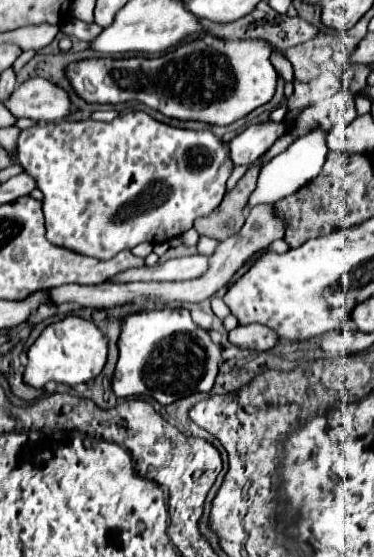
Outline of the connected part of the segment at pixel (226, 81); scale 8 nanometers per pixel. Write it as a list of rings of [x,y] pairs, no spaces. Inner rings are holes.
[[[194,40],[186,42],[164,56],[158,58],[92,58],[82,60],[76,64],[70,64],[68,78],[80,98],[86,102],[98,102],[98,104],[120,104],[138,100],[154,110],[160,110],[164,116],[176,118],[176,120],[196,120],[206,122],[212,126],[228,126],[244,116],[248,116],[258,106],[266,104],[274,92],[278,82],[278,72],[270,62],[272,46],[266,40]]]

